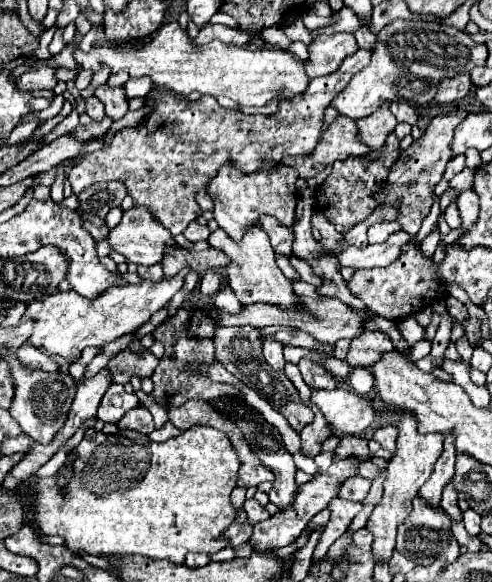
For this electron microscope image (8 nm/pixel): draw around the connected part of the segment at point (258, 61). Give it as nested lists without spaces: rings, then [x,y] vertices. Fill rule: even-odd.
[[[178,21],[162,25],[150,43],[138,45],[94,45],[90,53],[74,51],[74,59],[82,65],[82,69],[98,71],[104,63],[112,69],[112,73],[128,71],[130,77],[138,79],[148,75],[154,85],[168,85],[176,93],[192,93],[198,91],[202,95],[212,97],[230,97],[238,105],[268,105],[272,99],[294,99],[306,93],[310,77],[306,75],[306,61],[296,59],[290,51],[280,49],[246,49],[236,45],[226,45],[220,41],[212,41],[208,45],[196,45],[186,29],[180,27]]]

